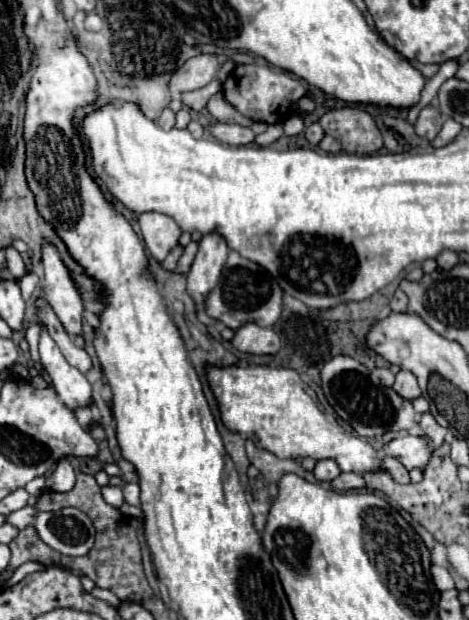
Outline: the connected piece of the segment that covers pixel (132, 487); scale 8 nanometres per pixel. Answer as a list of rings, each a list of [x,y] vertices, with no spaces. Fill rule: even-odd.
[[[125,483],[123,485],[123,495],[125,495],[125,503],[139,505],[139,485],[137,483]]]

